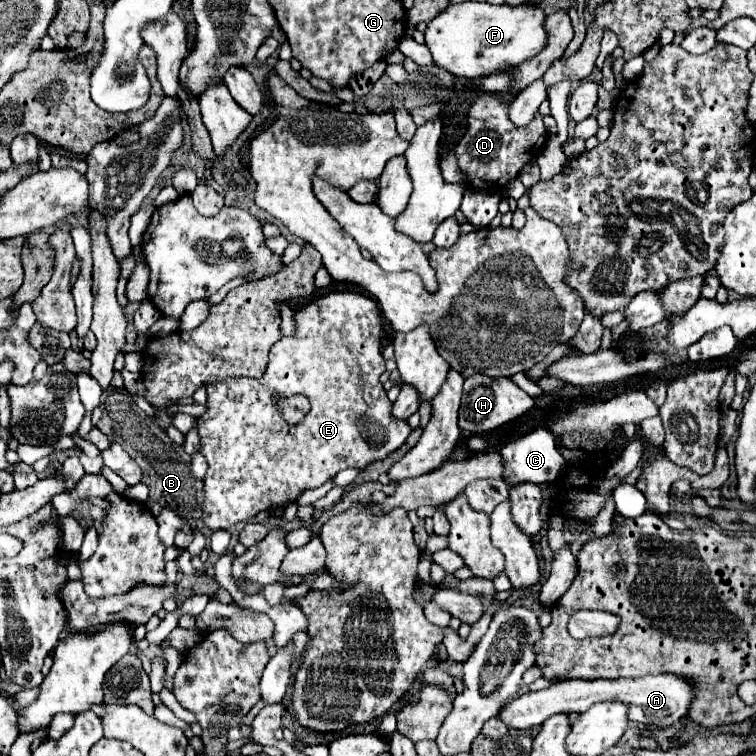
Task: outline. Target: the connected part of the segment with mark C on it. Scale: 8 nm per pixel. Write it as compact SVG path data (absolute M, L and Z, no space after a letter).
M536 427L532 433L520 435L518 439L506 443L506 447L500 449L500 455L506 463L504 469L504 477L510 485L516 483L524 483L524 481L532 481L532 483L548 483L554 481L558 477L562 477L568 469L566 459L560 455L558 447L556 447L556 439L554 435L546 429L546 427Z

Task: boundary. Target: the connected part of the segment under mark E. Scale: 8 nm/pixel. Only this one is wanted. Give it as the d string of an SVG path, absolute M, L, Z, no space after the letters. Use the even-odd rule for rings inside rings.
M328 291L296 309L294 325L292 337L280 337L278 343L272 345L270 363L260 381L232 377L206 385L208 409L198 417L198 433L200 453L208 461L202 521L212 531L252 521L258 511L264 509L288 507L300 493L320 487L338 471L346 467L364 469L368 463L384 459L396 451L412 431L408 421L392 419L392 403L380 383L380 375L384 373L384 357L380 353L382 315L374 299L354 291ZM296 393L306 395L312 409L302 423L286 425L274 407L274 397Z

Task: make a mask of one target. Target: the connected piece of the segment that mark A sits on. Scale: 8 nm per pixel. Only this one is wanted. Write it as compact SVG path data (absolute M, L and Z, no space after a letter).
M648 675L648 677L620 677L620 679L566 679L560 681L544 691L536 693L524 693L510 701L502 711L500 719L506 723L510 729L532 729L534 725L544 723L550 715L554 713L584 713L592 703L598 701L624 701L630 703L630 719L648 723L648 725L658 725L658 727L668 727L680 717L688 713L688 707L694 699L694 683L672 675Z

